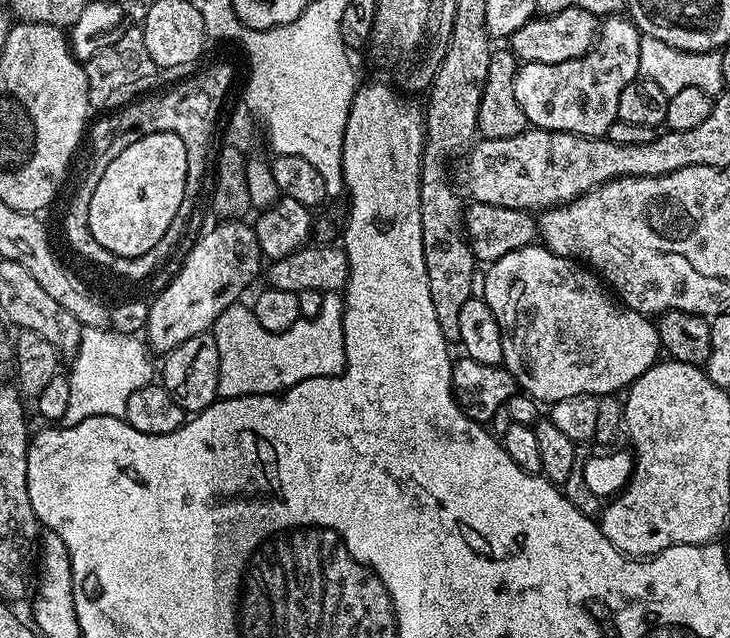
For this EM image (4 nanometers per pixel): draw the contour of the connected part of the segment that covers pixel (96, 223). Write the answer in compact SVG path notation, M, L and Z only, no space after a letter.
M146 134L138 142L128 142L90 195L89 232L98 245L117 258L138 258L158 246L178 214L186 190L186 170L186 146L178 134Z

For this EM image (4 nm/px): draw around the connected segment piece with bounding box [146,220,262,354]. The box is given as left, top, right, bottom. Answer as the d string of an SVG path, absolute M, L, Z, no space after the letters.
M229 220L227 222L220 222L220 225L218 225L217 228L212 228L210 230L208 228L207 231L205 231L203 235L199 237L199 240L196 241L196 244L193 246L193 248L189 250L189 254L185 258L180 272L177 273L177 275L167 286L165 286L165 288L161 288L155 293L156 301L153 299L148 305L148 327L146 329L146 344L153 353L158 354L158 352L160 352L159 354L166 354L170 350L177 348L182 342L186 342L186 338L194 338L194 334L202 334L203 332L209 331L212 325L215 324L217 318L222 315L222 313L226 311L231 304L237 303L237 301L241 299L240 295L242 295L243 292L247 290L248 283L250 283L251 280L259 274L259 272L261 275L262 257L260 254L260 247L258 246L256 230L251 223L244 223L248 222L241 222L240 220Z

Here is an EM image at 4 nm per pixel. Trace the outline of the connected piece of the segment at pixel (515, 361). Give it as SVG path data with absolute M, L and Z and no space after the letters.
M529 246L522 250L514 250L510 254L506 254L506 258L498 258L494 261L487 271L484 272L484 278L486 280L486 290L483 300L488 303L490 310L494 310L494 318L498 318L498 326L502 330L503 365L508 369L508 373L516 379L517 385L527 395L533 396L537 402L543 402L545 405L551 406L562 398L574 398L578 394L599 398L601 396L623 393L642 373L650 370L661 355L662 349L660 339L656 333L656 326L649 317L644 316L640 312L635 312L632 308L625 308L623 303L613 299L606 291L605 285L597 273L589 270L585 265L577 261L569 260L566 256L554 254L549 248Z

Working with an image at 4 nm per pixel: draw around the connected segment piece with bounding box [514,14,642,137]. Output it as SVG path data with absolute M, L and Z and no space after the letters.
M612 14L599 25L596 42L586 55L557 64L521 63L516 70L514 96L518 98L518 106L522 106L522 114L526 114L529 125L551 132L603 137L616 121L618 98L622 98L622 90L626 90L626 86L630 86L630 82L640 76L638 50L641 35L640 29L627 15Z

